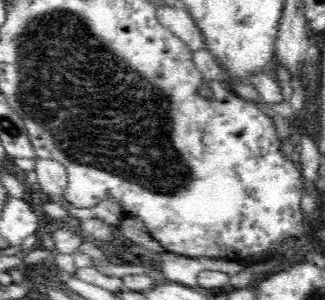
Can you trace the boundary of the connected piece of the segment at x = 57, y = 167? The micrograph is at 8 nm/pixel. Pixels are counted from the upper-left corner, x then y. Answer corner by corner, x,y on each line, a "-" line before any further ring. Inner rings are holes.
35,159
36,174
38,175
38,185
48,198
58,198
52,200
52,203
65,202
64,192
68,185
68,176
64,164
56,163
51,159

